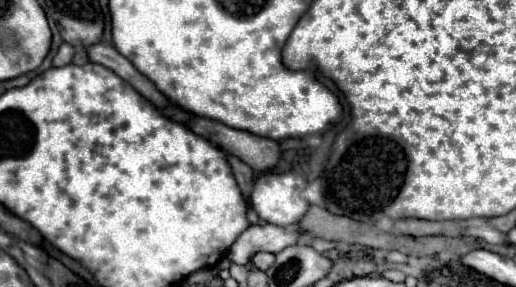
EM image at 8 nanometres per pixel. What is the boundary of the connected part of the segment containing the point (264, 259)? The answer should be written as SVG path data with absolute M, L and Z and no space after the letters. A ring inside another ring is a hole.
M260 251L260 253L256 253L256 255L254 255L254 259L252 259L252 261L254 261L254 265L256 265L258 269L264 269L264 271L266 271L266 269L270 269L270 267L274 265L274 259L276 259L276 257L274 257L274 253Z

